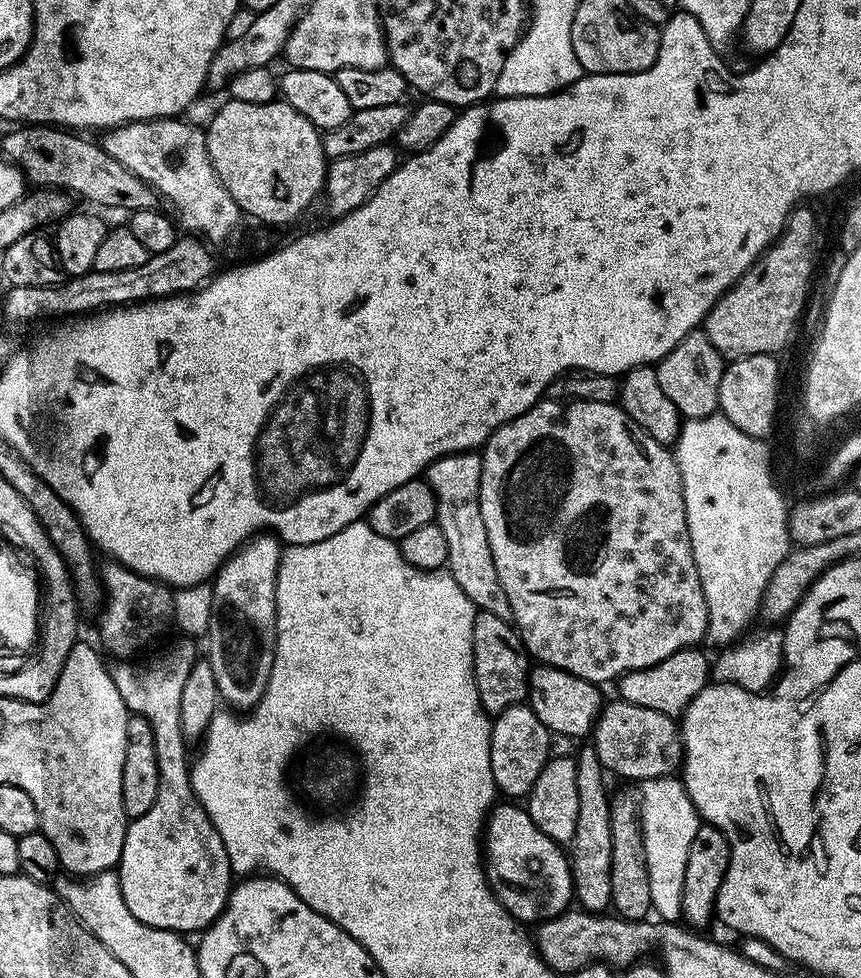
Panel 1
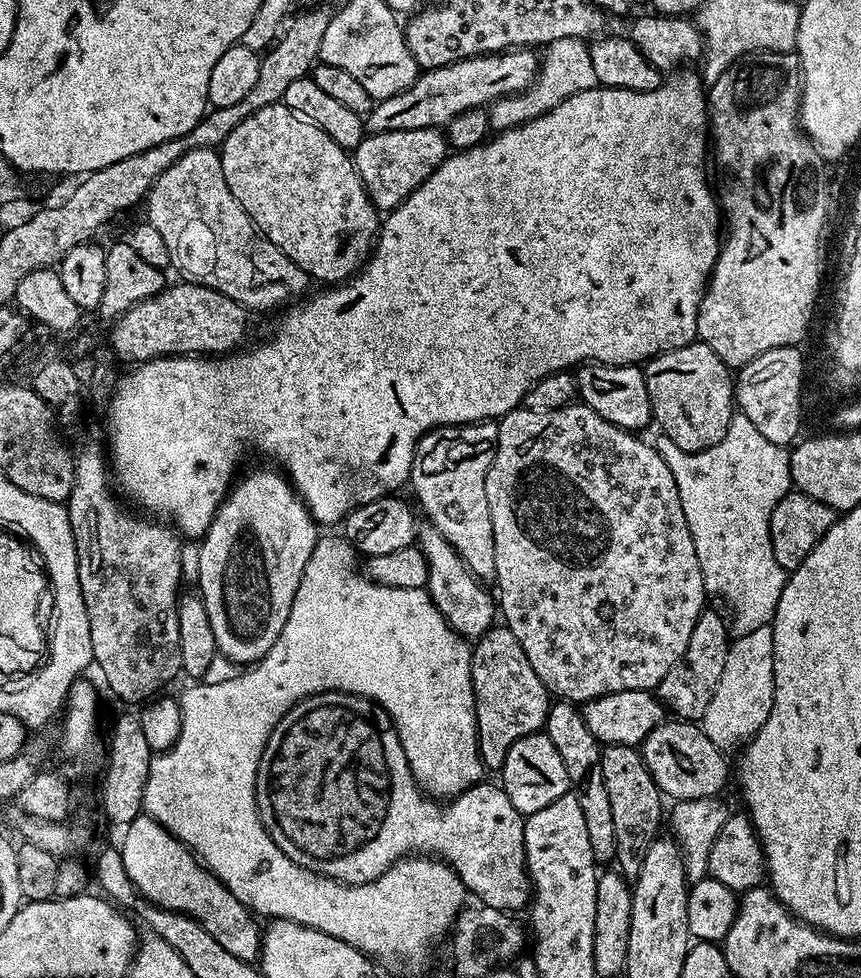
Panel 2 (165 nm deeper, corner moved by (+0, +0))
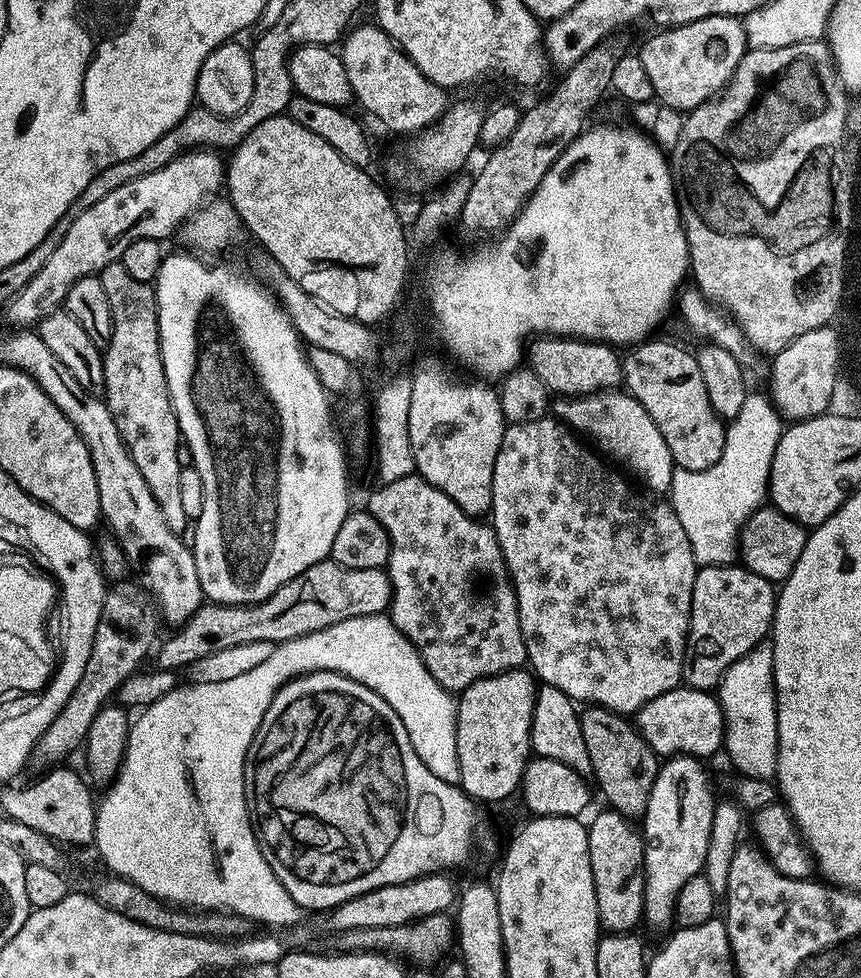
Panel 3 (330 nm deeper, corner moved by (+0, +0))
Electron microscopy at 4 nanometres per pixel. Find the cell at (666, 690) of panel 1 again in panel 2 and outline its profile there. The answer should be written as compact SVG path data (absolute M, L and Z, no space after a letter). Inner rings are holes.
M711 610L700 613L694 626L694 634L690 634L690 642L686 646L683 660L675 664L670 674L666 674L666 678L662 678L662 682L654 689L665 709L681 721L703 721L706 706L710 706L710 698L714 698L714 690L718 690L718 678L722 678L722 666L726 666L726 654L730 643L730 624L723 615L721 616Z

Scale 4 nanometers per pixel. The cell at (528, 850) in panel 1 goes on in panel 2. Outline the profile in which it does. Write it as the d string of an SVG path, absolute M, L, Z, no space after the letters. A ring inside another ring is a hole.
M323 692L317 696L308 696L305 700L299 700L274 726L266 746L262 750L262 758L258 762L258 774L256 775L256 808L260 811L260 821L264 829L270 834L270 838L298 866L306 870L316 872L319 876L330 876L334 880L340 880L343 884L368 884L371 880L377 880L390 866L394 866L397 860L411 857L413 854L427 854L432 858L439 858L460 876L465 889L477 896L480 904L491 908L503 908L505 912L512 914L515 908L529 907L534 895L532 891L532 879L528 877L528 863L524 853L524 822L525 817L506 798L503 787L499 783L481 782L473 784L460 796L451 797L449 808L443 808L439 799L425 794L416 779L412 777L410 766L406 762L406 750L402 750L400 739L392 719L385 714L379 704L368 700L364 696L351 696L349 692Z

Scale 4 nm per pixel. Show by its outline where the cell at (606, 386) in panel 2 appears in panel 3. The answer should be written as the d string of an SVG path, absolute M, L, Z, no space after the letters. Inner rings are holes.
M537 335L527 345L526 364L542 378L549 393L566 398L619 389L624 378L622 356L613 345L599 340L577 340L574 336Z

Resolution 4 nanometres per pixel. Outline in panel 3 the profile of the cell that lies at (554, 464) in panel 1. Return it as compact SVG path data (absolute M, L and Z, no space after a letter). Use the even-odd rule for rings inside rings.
M545 418L525 424L508 424L504 429L498 458L494 462L490 523L496 532L498 546L502 546L504 561L512 576L518 602L518 622L528 655L527 663L537 681L540 684L558 686L562 694L581 705L609 708L611 712L621 714L634 714L642 706L646 706L650 698L658 698L658 694L666 694L666 690L681 683L684 674L684 651L688 648L688 623L692 609L694 578L698 565L690 550L690 538L686 538L686 530L682 530L682 522L678 522L678 514L672 509L671 503L664 501L663 504L660 501L663 499L653 498L643 491L635 492L618 473L611 472L603 464L605 461L587 443L584 445L579 442L584 443L577 439L573 429L556 418Z

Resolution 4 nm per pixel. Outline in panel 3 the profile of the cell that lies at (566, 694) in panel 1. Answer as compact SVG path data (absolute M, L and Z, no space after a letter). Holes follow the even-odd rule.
M677 686L650 698L646 706L634 713L636 729L655 750L657 757L694 756L709 758L726 744L726 717L719 699L703 688Z

